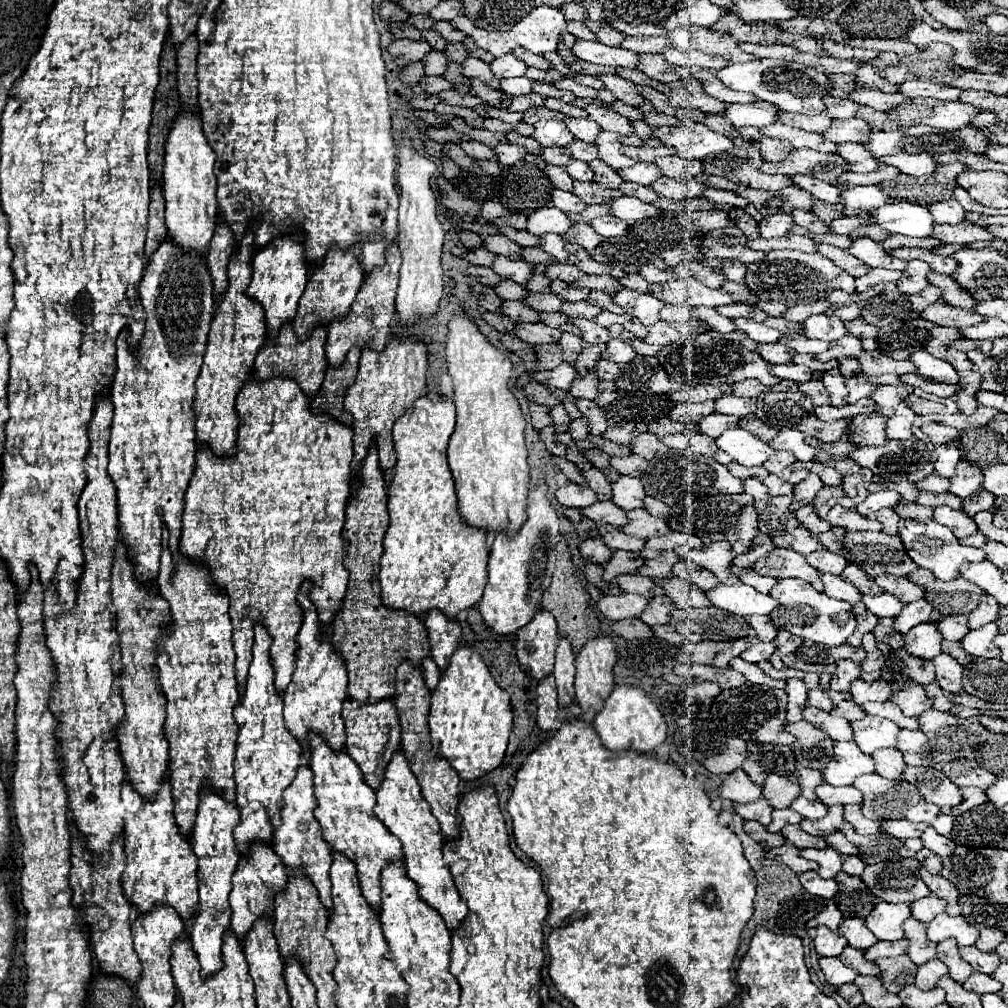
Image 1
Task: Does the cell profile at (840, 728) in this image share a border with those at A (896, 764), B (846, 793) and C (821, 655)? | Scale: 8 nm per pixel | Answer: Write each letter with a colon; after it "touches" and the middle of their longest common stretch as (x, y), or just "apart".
A: apart
B: apart
C: apart

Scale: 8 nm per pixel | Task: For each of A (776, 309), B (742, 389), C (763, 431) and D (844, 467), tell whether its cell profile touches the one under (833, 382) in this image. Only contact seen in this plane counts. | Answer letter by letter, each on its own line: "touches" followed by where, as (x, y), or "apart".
A: apart
B: apart
C: apart
D: apart

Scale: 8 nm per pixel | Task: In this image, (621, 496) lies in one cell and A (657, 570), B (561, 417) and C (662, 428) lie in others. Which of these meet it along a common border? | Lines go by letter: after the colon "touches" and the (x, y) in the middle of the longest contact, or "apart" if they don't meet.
A: apart
B: apart
C: apart

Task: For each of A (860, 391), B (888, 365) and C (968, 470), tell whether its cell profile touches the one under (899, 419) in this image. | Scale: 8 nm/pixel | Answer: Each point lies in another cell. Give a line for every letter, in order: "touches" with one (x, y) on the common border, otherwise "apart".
A: apart
B: apart
C: apart

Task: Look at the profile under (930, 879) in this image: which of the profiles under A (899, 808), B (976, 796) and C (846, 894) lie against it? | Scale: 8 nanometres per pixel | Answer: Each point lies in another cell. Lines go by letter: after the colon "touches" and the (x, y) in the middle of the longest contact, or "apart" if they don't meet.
A: apart
B: apart
C: apart

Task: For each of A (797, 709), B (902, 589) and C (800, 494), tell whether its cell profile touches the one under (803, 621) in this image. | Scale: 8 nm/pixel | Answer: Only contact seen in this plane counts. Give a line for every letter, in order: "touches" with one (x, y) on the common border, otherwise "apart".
A: apart
B: apart
C: apart

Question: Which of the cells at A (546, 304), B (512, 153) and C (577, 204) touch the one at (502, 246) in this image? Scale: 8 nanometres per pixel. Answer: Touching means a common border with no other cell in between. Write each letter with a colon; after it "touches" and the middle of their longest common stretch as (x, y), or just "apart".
A: apart
B: apart
C: apart

